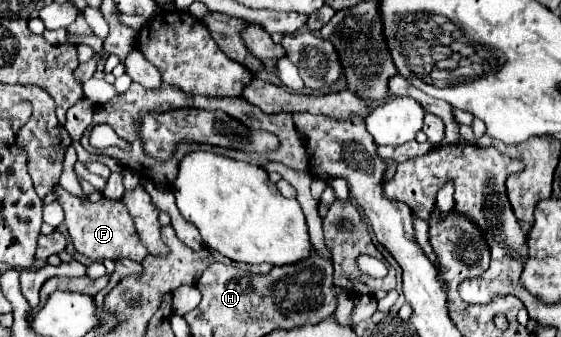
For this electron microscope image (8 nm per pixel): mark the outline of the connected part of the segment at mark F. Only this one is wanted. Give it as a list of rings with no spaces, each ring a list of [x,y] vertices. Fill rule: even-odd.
[[[56,186],[54,192],[60,196],[58,202],[62,204],[64,212],[66,212],[66,220],[64,226],[70,234],[70,240],[76,248],[78,254],[84,254],[90,260],[102,262],[102,260],[118,260],[118,258],[130,258],[136,262],[142,262],[148,256],[146,246],[142,244],[142,240],[138,238],[138,232],[134,228],[132,218],[128,216],[126,206],[122,204],[122,200],[108,200],[108,198],[100,198],[98,202],[90,202],[90,200],[82,200],[74,194],[68,194],[64,188]]]

